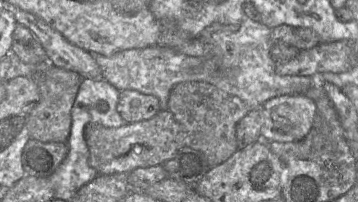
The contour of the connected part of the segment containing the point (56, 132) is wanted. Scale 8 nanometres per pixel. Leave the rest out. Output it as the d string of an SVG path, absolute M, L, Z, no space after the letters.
M54 65L46 66L45 68L39 68L41 71L37 71L33 76L21 76L21 77L33 77L37 82L40 99L34 109L29 113L26 119L26 127L28 129L30 139L35 139L40 142L63 142L66 143L70 134L71 128L71 110L77 93L79 91L82 78L78 73L65 70L63 68L56 67Z

